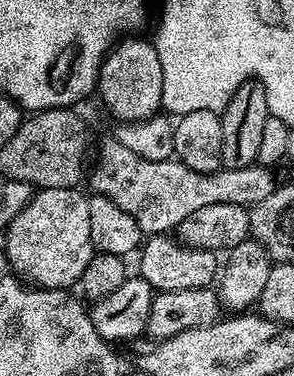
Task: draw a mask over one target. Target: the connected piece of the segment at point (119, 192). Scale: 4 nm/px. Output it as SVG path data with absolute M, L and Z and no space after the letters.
M108 139L99 149L99 158L96 161L94 158L89 185L91 181L98 196L113 199L121 211L129 211L145 235L170 234L200 207L209 207L212 203L237 203L250 207L261 203L261 199L273 195L277 187L277 180L271 173L274 172L268 166L258 163L240 169L224 167L215 173L202 173L185 167L179 159L141 159L141 155L133 155L129 147L121 147L119 141Z

